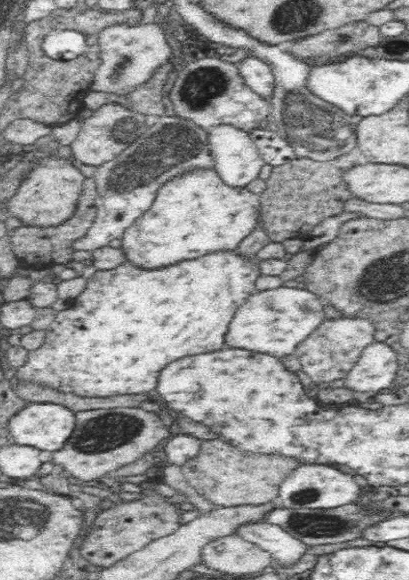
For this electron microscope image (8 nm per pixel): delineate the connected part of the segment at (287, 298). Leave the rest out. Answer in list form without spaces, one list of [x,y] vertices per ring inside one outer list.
[[[279,286],[255,292],[237,308],[225,335],[225,343],[233,348],[267,353],[278,358],[293,354],[297,344],[325,321],[325,305],[322,298],[310,289]]]

